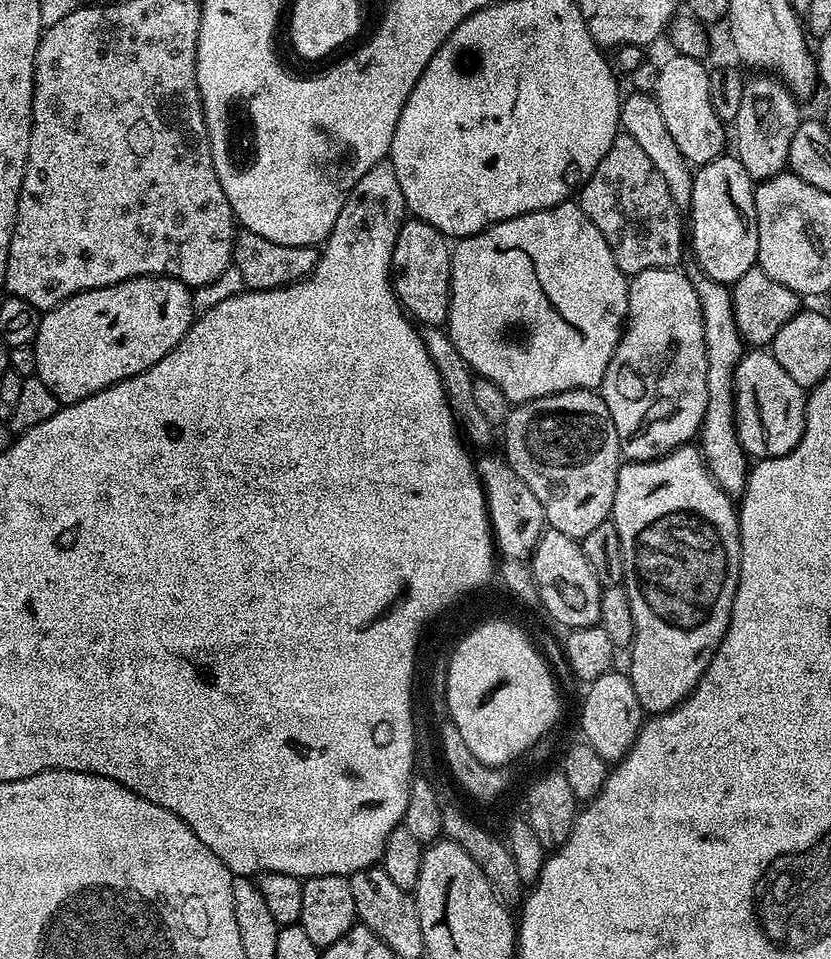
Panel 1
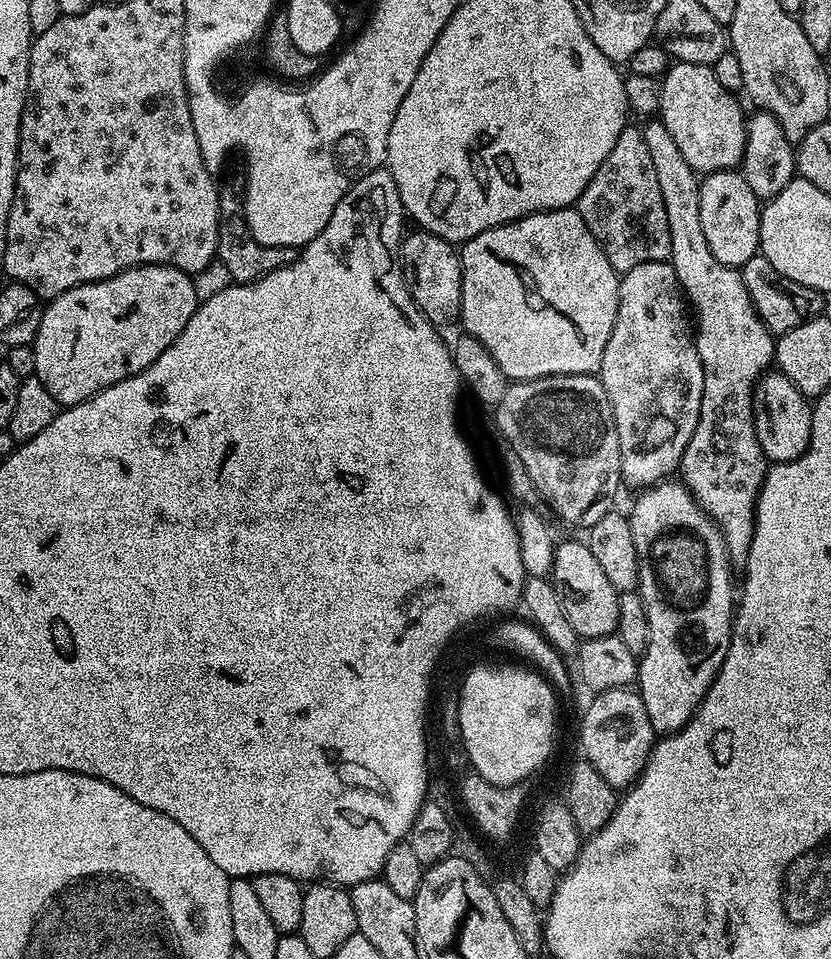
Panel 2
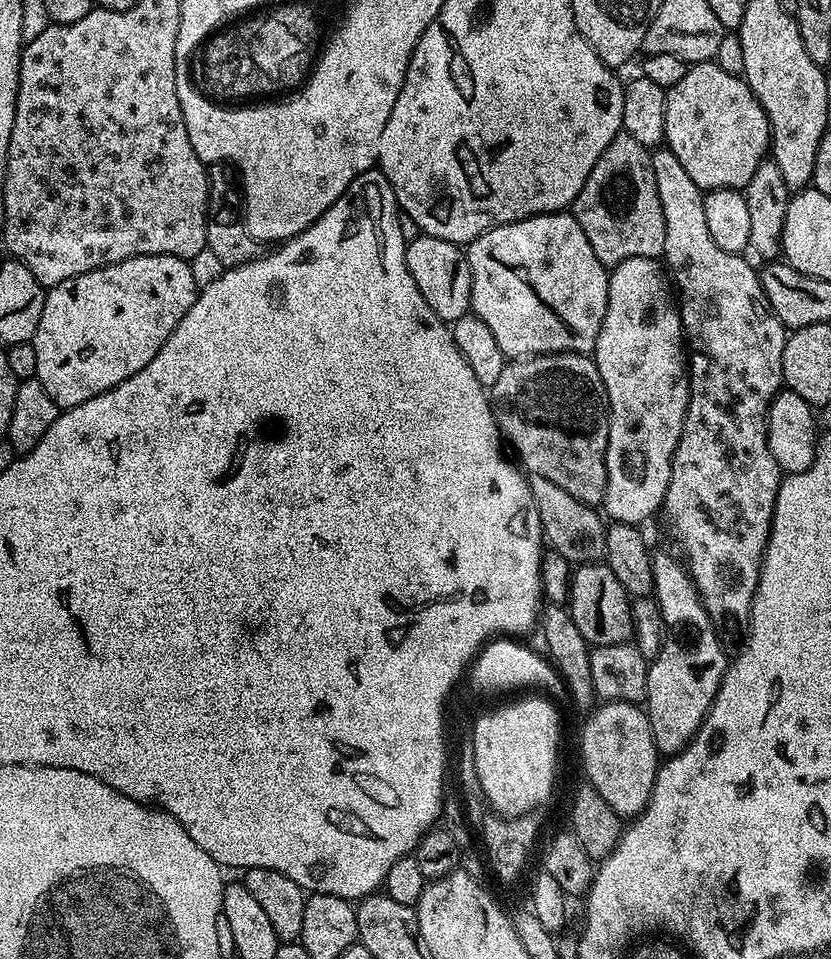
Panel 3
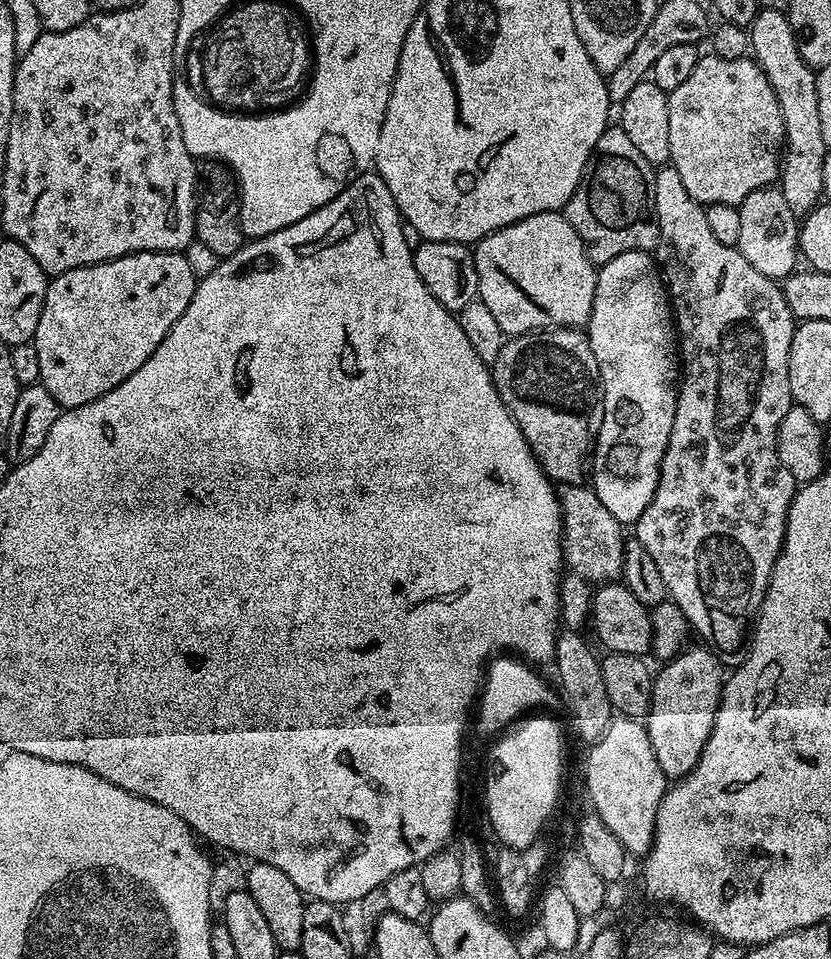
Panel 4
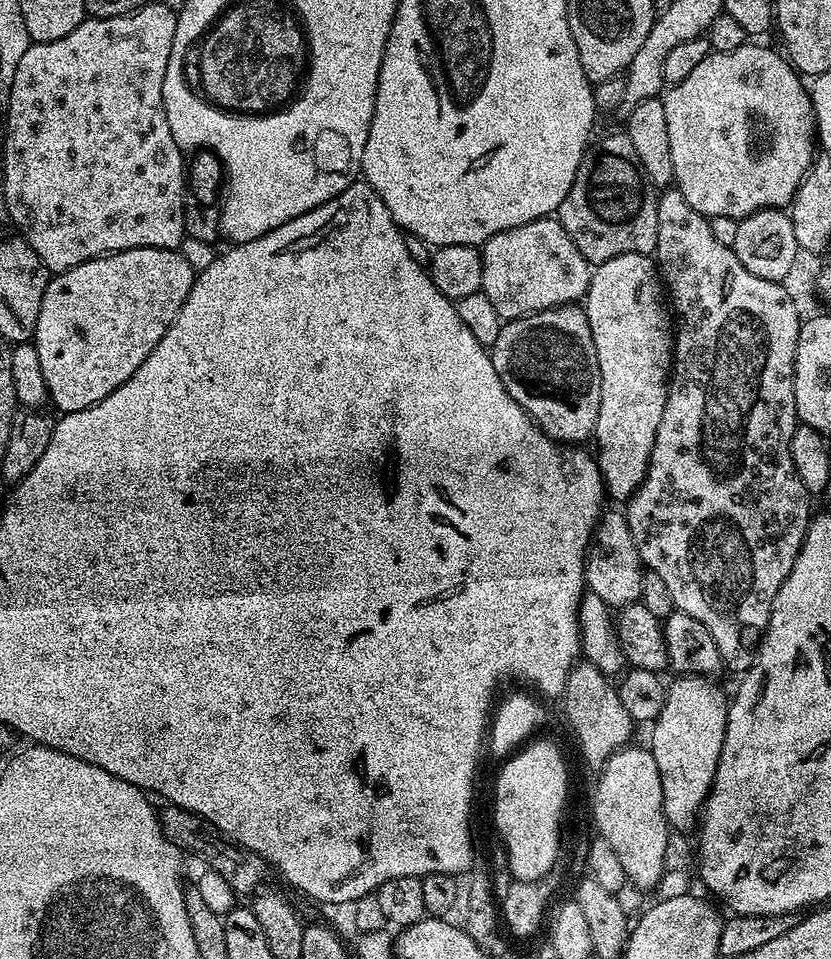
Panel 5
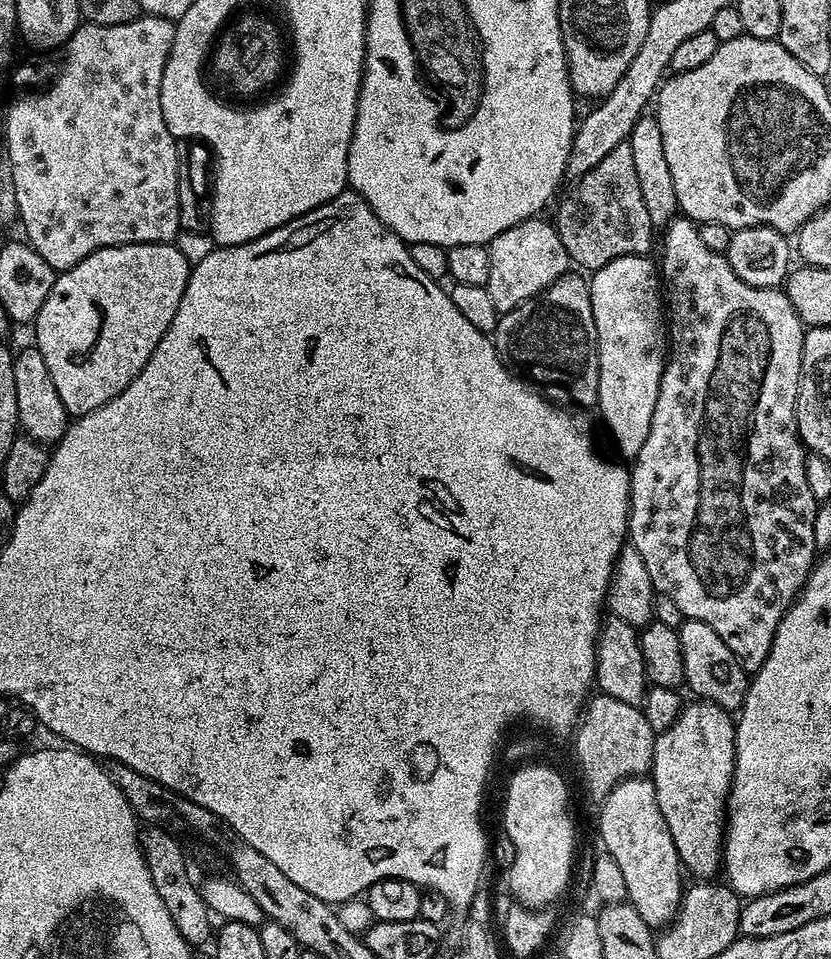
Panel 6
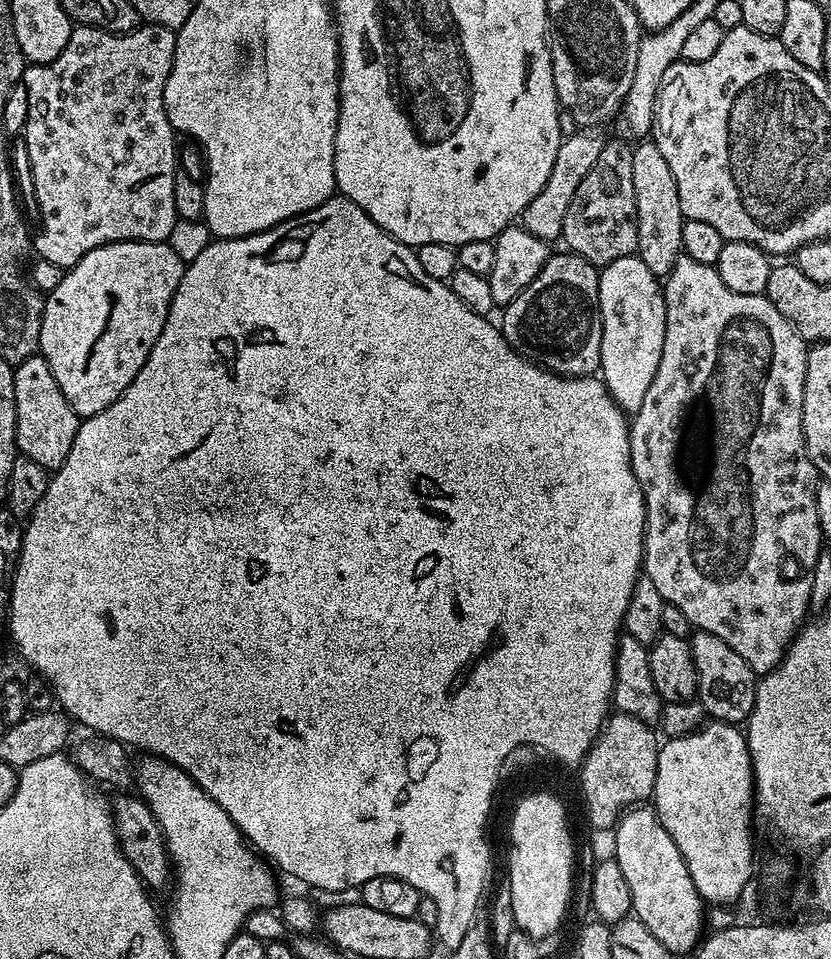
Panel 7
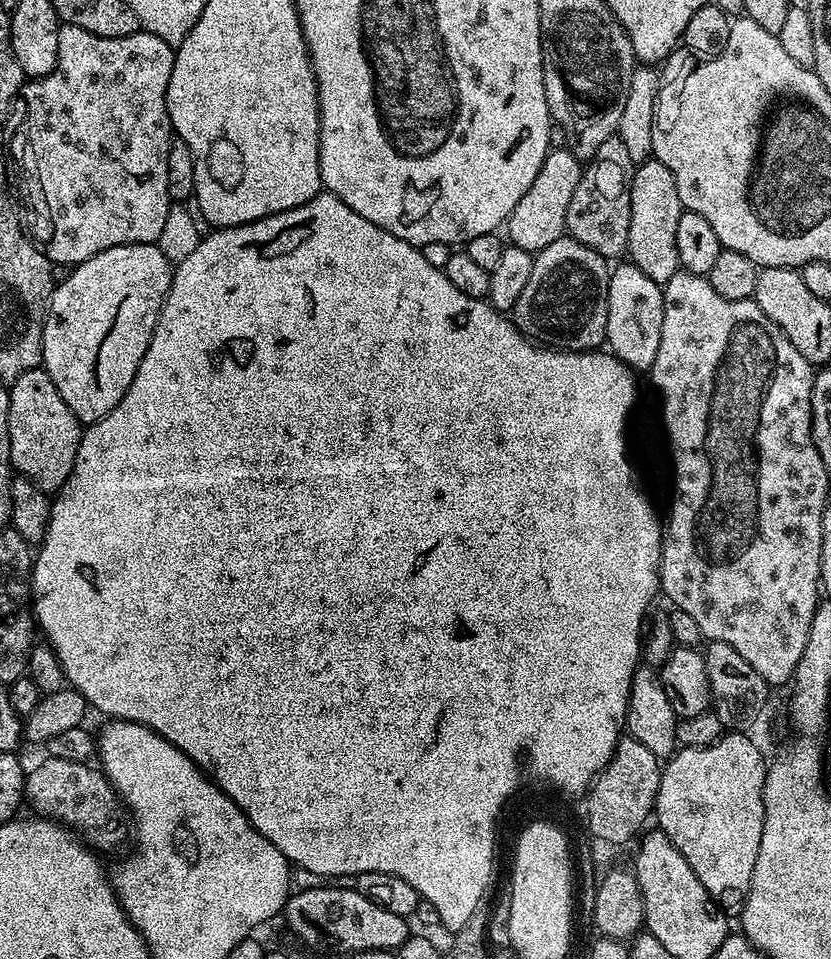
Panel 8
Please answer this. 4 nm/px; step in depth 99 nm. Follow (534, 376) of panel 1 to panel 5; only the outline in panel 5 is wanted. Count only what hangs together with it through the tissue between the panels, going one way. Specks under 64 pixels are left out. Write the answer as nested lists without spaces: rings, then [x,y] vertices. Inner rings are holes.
[[[545,218],[526,222],[522,226],[514,226],[514,230],[506,230],[494,234],[482,245],[484,265],[482,266],[483,291],[486,298],[498,310],[501,321],[517,320],[520,316],[529,316],[547,308],[557,308],[563,304],[574,304],[583,301],[588,294],[588,277],[590,265],[586,258],[574,246],[570,234],[562,227],[559,219]]]

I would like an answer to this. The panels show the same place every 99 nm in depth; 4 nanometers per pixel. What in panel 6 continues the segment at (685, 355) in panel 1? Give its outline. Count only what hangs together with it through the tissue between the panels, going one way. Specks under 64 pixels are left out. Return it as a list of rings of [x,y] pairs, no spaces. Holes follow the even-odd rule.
[[[648,256],[614,258],[614,262],[606,262],[606,266],[591,273],[588,286],[600,351],[596,404],[617,450],[627,458],[634,458],[638,450],[642,450],[642,442],[646,442],[646,434],[650,434],[650,418],[654,418],[654,402],[658,402],[658,390],[668,358],[666,300],[662,295],[662,280],[657,265],[650,261]]]

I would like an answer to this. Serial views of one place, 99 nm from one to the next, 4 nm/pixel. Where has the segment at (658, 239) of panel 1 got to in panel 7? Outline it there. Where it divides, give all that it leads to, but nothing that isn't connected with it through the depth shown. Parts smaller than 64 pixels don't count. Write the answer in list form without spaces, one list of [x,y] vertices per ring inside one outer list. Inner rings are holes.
[[[609,139],[598,154],[598,162],[590,166],[590,174],[582,178],[570,210],[566,210],[566,222],[562,237],[567,251],[586,258],[592,264],[603,266],[618,262],[618,258],[636,255],[638,246],[638,214],[634,198],[633,145],[624,140]]]

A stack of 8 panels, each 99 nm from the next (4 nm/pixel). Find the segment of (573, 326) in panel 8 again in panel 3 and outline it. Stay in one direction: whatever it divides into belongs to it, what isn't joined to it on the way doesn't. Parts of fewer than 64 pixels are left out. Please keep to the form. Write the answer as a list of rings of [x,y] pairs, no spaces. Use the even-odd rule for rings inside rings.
[[[547,352],[541,356],[526,356],[523,358],[512,358],[507,361],[502,370],[502,374],[498,374],[498,382],[490,385],[490,403],[492,406],[492,414],[496,417],[496,426],[500,429],[500,435],[505,441],[512,443],[514,451],[520,455],[519,463],[531,475],[541,476],[542,478],[550,478],[550,482],[554,482],[554,486],[562,486],[562,490],[566,490],[566,494],[570,494],[574,498],[578,498],[578,502],[583,504],[599,505],[604,499],[604,491],[608,483],[606,482],[606,442],[608,441],[608,395],[604,389],[602,378],[596,369],[595,359],[591,355],[581,354],[579,352]]]

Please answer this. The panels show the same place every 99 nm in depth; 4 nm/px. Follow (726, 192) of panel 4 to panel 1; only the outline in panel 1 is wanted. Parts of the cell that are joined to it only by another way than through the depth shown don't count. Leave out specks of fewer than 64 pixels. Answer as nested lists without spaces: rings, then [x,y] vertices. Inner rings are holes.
[[[672,54],[665,64],[659,65],[660,73],[654,93],[658,110],[662,110],[662,118],[674,138],[674,143],[693,166],[710,162],[725,151],[726,124],[718,118],[718,114],[714,114],[714,106],[710,106],[709,69],[702,65],[704,64],[694,57]]]

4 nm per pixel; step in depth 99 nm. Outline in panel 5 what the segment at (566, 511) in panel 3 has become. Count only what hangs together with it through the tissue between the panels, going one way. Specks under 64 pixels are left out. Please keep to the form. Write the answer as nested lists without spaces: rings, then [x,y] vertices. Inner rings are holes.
[[[605,511],[596,521],[584,558],[585,585],[594,594],[598,594],[598,598],[602,598],[602,602],[606,602],[609,608],[619,610],[639,601],[645,571],[638,546],[634,546],[634,534],[630,534],[627,515],[623,511]]]

